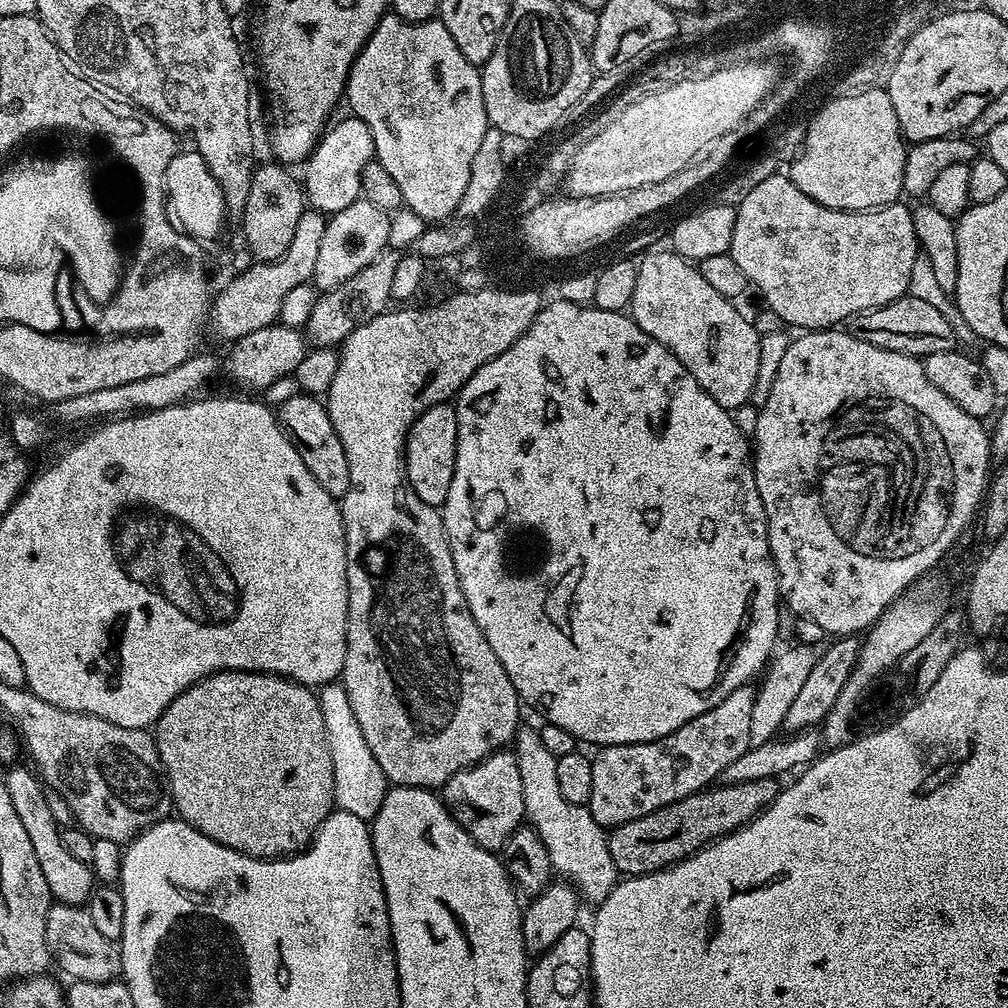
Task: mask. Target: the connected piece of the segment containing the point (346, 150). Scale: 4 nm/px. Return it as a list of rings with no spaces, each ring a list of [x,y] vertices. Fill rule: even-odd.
[[[351,114],[345,116],[345,120],[338,121],[336,125],[333,123],[321,135],[316,142],[316,147],[312,149],[311,156],[303,165],[305,168],[304,176],[302,175],[302,187],[307,207],[325,214],[335,214],[346,210],[346,206],[361,199],[362,170],[366,170],[366,166],[376,155],[374,142],[370,138],[370,130],[366,122],[362,122]]]

